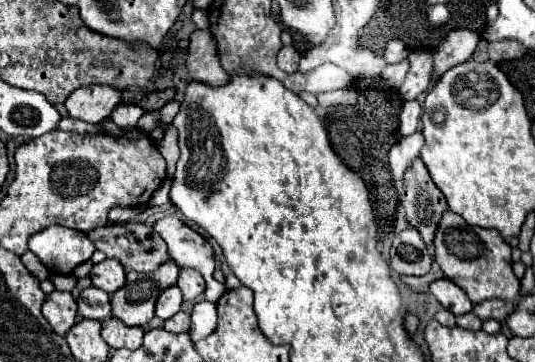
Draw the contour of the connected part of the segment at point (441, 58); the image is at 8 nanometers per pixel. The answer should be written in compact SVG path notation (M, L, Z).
M455 28L447 34L441 46L437 46L437 52L433 52L433 62L435 62L435 72L433 72L433 82L451 66L457 66L473 54L479 34L471 28Z

